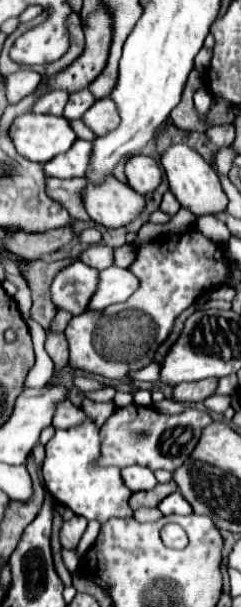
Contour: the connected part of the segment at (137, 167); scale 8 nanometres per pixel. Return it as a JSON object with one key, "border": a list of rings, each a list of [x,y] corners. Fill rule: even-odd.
{"border":[[[134,155],[126,163],[126,177],[128,177],[128,185],[132,189],[146,195],[146,193],[152,193],[160,187],[164,173],[154,157]]]}

